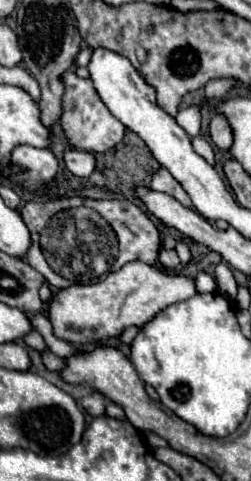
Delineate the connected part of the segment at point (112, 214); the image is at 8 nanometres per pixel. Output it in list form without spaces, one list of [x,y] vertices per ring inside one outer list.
[[[88,198],[82,200],[82,204],[94,208],[116,232],[116,238],[118,238],[118,244],[120,244],[120,252],[118,252],[118,258],[116,258],[112,270],[118,270],[126,262],[132,262],[132,260],[142,260],[146,264],[154,264],[156,262],[158,248],[160,248],[160,232],[154,226],[154,222],[136,204],[132,204],[130,200],[88,200]]]

